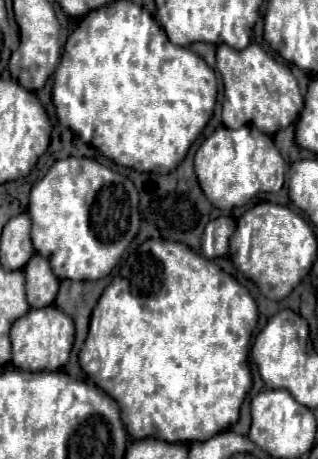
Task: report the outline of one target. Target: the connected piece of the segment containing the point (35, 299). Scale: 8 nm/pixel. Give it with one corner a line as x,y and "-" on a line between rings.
34,254
24,268
26,272
26,298
32,308
44,308
50,306
58,292
58,278
52,274
50,262

